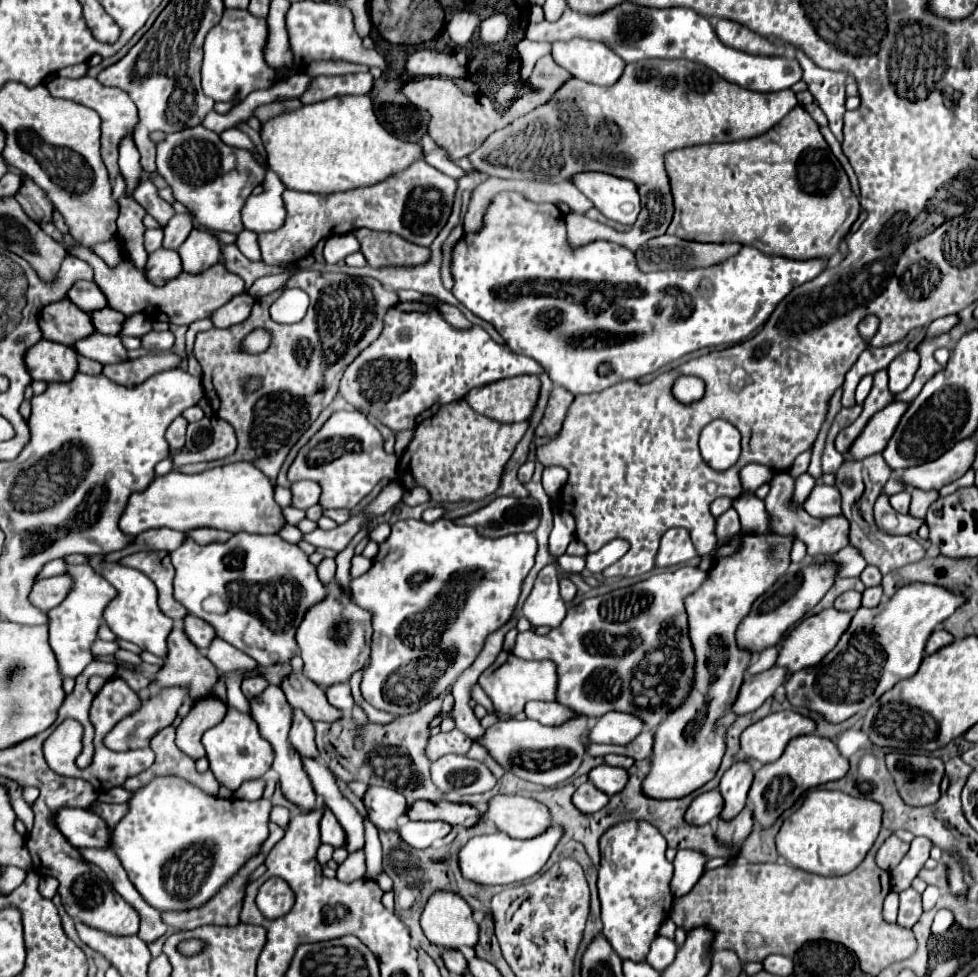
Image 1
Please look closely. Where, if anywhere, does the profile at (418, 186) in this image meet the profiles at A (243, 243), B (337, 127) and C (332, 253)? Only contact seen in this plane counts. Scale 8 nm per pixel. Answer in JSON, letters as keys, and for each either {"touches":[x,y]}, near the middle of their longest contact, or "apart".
{"A":{"touches":[259,247]},"B":{"touches":[353,188]},"C":{"touches":[340,232]}}

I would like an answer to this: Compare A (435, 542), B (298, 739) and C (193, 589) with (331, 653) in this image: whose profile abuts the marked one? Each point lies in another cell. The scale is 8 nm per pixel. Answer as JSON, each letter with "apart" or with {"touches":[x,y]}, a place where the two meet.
{"A":{"touches":[371,626]},"B":"apart","C":{"touches":[303,617]}}

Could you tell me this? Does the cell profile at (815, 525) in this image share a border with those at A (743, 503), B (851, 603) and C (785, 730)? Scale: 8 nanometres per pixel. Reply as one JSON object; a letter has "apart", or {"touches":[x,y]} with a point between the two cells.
{"A":{"touches":[769,515]},"B":"apart","C":"apart"}

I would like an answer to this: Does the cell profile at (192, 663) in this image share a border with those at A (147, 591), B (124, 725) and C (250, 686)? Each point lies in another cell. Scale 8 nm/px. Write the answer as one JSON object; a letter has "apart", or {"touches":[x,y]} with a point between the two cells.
{"A":{"touches":[166,641]},"B":{"touches":[173,686]},"C":"apart"}

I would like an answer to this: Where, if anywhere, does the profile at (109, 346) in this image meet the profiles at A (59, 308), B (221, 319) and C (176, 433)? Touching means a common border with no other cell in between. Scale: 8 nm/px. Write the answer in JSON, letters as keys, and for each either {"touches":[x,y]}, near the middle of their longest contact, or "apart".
{"A":{"touches":[83,338]},"B":"apart","C":"apart"}

